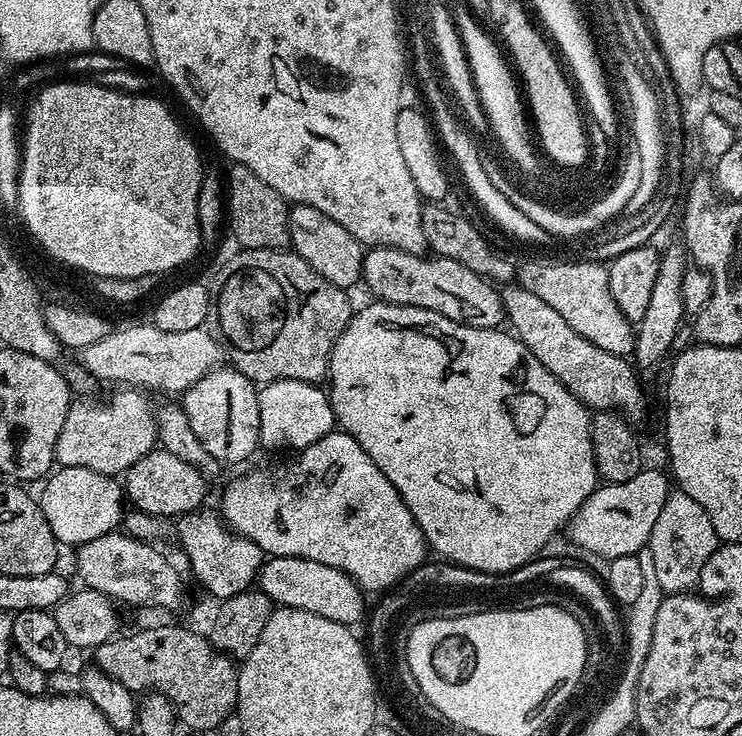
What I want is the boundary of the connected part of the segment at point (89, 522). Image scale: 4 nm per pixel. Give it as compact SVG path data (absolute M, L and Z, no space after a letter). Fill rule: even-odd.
M80 466L59 467L45 479L42 487L38 503L59 545L80 547L115 531L123 521L126 497L123 485L113 476L98 474Z

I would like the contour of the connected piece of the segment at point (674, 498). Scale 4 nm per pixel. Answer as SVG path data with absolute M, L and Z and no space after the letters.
M671 491L666 505L654 522L648 543L654 556L654 572L660 588L669 595L691 591L700 581L702 566L719 545L717 532L706 510L684 492Z

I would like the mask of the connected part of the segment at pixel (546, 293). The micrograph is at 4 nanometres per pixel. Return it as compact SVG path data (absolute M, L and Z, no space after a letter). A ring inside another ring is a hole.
M577 259L577 264L539 264L532 260L529 264L520 264L518 283L521 288L538 294L546 306L550 306L582 338L594 342L602 350L615 356L627 357L636 347L634 326L618 310L614 294L610 294L608 269L602 264L591 264Z

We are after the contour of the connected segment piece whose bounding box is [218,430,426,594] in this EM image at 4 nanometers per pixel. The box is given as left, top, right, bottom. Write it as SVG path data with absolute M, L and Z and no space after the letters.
M334 430L293 456L293 460L277 468L248 472L229 482L218 512L235 535L253 540L259 548L274 550L277 556L297 556L334 566L351 576L368 594L379 588L391 589L391 584L399 585L409 572L425 563L426 541L418 522L386 474L374 466L370 454L358 446L350 433Z

